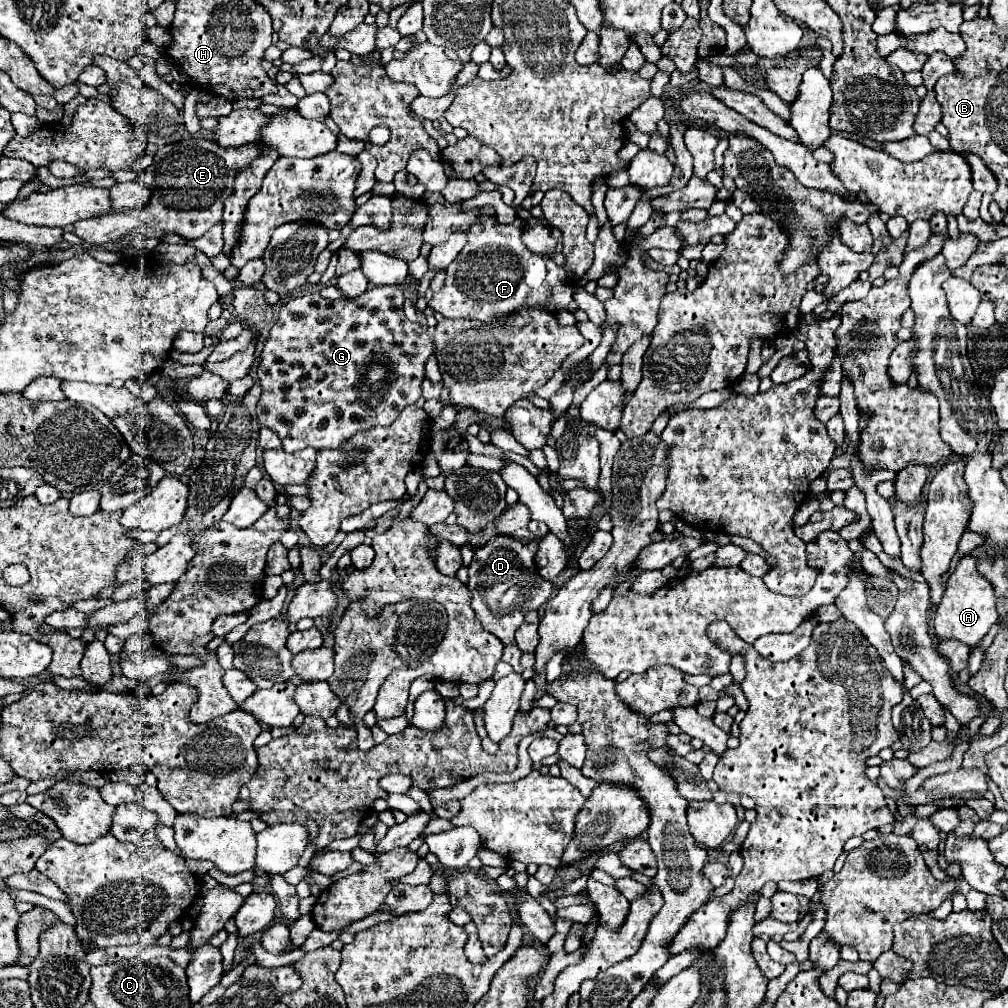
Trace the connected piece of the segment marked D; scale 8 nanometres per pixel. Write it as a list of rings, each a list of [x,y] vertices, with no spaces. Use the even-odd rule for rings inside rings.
[[[496,536],[490,544],[474,552],[474,560],[468,568],[470,582],[468,588],[472,592],[472,608],[482,622],[482,626],[500,638],[504,644],[504,656],[502,660],[508,662],[514,672],[522,672],[520,666],[520,648],[514,642],[514,630],[524,622],[524,614],[528,610],[540,608],[550,596],[552,596],[552,584],[538,576],[534,566],[534,554],[538,544],[520,544],[514,538],[508,536]],[[510,588],[518,588],[516,596],[510,600]]]

